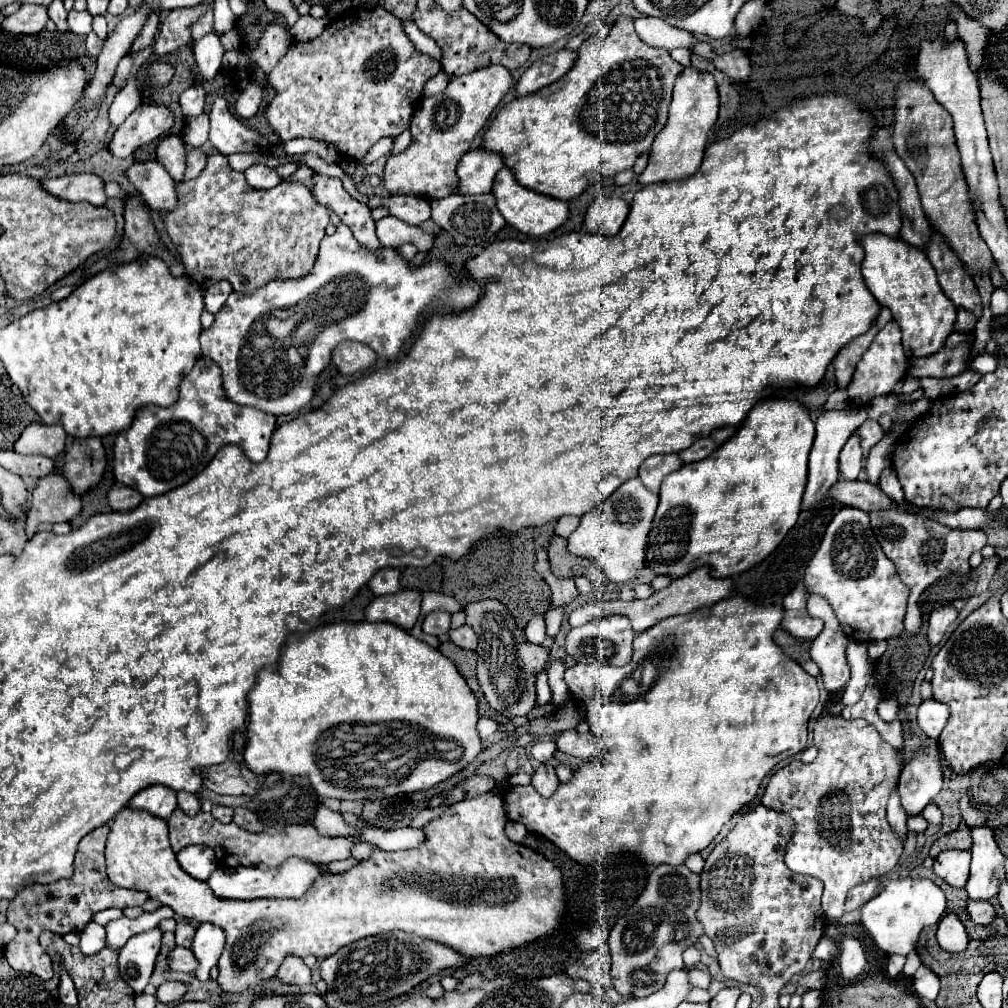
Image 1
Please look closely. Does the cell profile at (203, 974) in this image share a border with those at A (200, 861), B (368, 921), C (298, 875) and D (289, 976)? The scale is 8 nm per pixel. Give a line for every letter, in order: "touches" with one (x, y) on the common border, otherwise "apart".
A: apart
B: touches (223, 933)
C: apart
D: apart

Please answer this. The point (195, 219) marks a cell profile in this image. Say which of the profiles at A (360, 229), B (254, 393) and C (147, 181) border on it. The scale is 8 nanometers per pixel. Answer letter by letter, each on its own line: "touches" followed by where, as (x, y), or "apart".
A: touches (317, 200)
B: touches (286, 279)
C: touches (177, 201)

